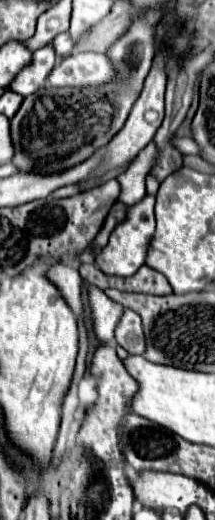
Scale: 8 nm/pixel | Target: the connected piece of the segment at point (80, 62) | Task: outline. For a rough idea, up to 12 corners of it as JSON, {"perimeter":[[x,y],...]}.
{"perimeter":[[72,54],[54,66],[52,86],[98,86],[112,76],[106,54]]}

